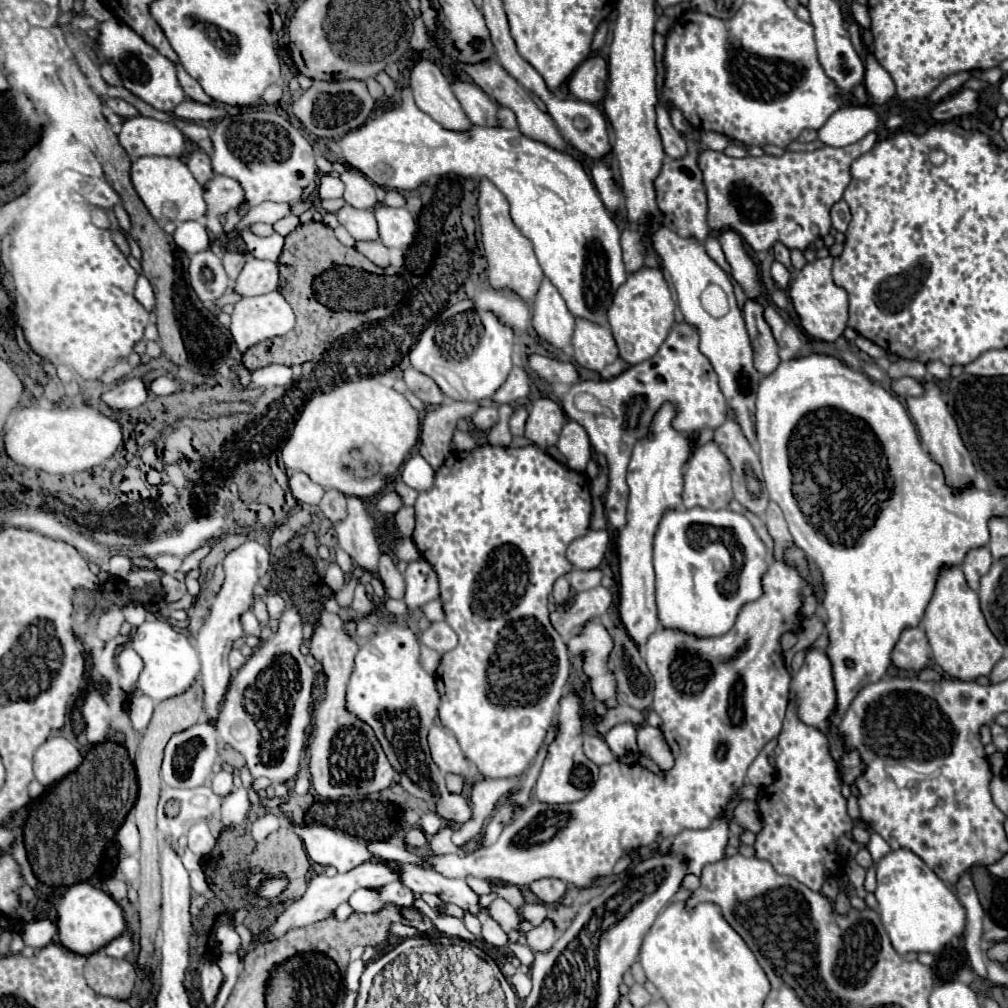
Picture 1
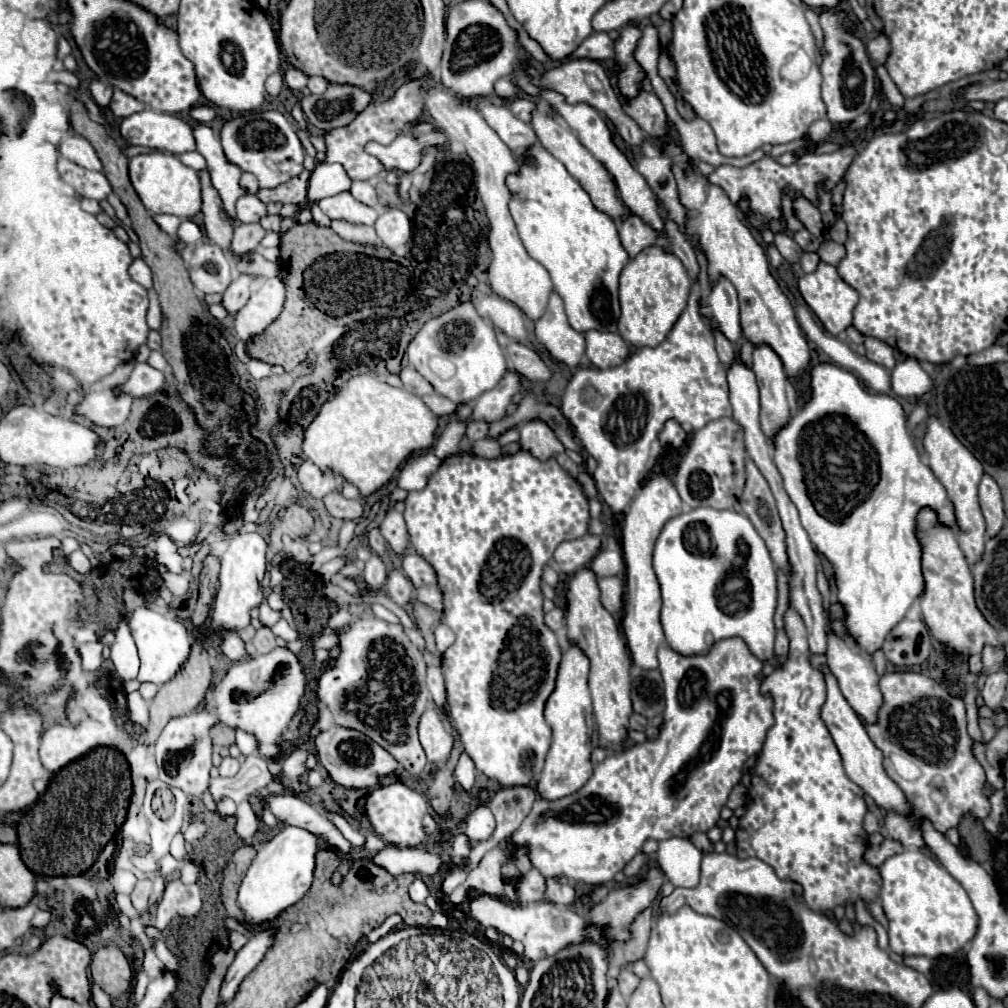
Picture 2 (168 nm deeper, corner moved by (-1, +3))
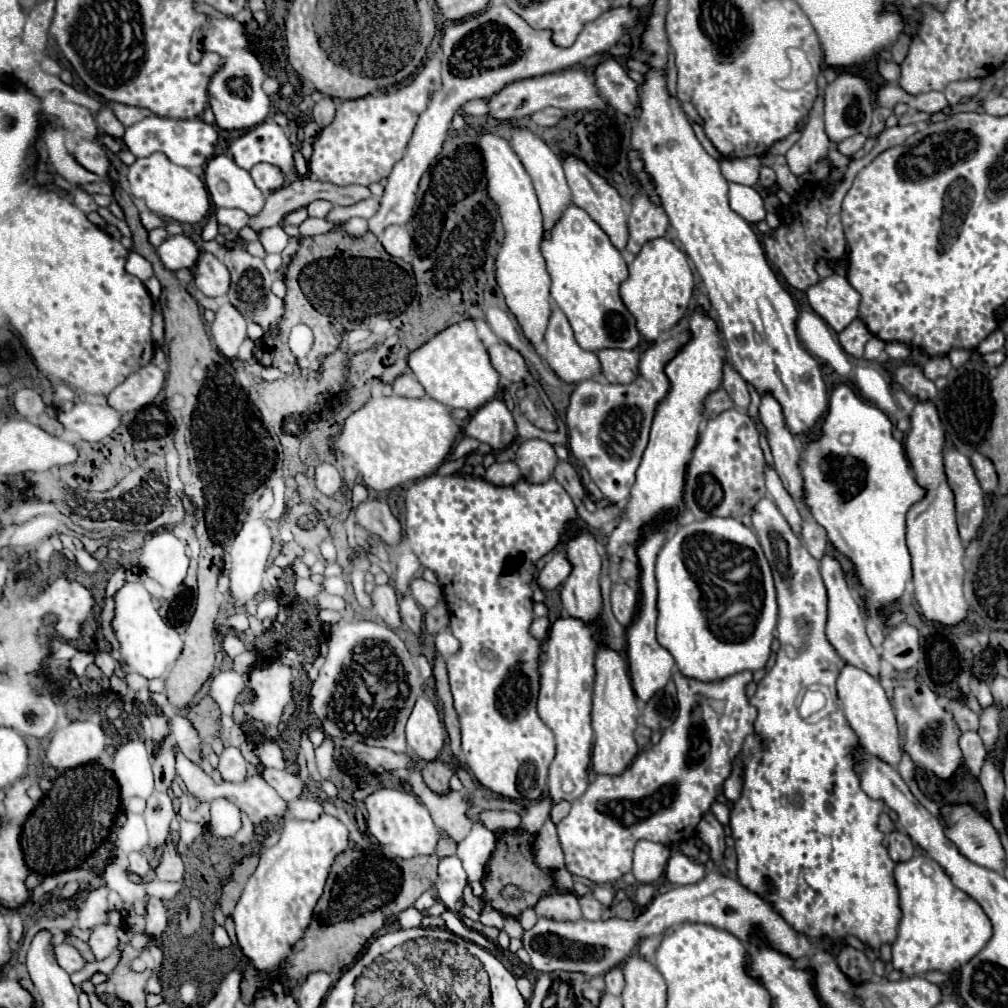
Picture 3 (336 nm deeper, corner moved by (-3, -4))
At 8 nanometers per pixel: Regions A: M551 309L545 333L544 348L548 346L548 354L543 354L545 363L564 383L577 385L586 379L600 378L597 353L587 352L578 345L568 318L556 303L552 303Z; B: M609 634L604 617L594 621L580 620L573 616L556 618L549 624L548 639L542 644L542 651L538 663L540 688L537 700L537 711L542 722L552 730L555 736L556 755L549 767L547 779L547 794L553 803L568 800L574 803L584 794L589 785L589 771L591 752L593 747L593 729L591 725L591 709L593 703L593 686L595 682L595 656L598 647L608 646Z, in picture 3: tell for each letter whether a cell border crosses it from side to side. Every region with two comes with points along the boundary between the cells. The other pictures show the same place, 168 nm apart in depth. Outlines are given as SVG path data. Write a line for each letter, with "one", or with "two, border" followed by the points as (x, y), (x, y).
A: one
B: one

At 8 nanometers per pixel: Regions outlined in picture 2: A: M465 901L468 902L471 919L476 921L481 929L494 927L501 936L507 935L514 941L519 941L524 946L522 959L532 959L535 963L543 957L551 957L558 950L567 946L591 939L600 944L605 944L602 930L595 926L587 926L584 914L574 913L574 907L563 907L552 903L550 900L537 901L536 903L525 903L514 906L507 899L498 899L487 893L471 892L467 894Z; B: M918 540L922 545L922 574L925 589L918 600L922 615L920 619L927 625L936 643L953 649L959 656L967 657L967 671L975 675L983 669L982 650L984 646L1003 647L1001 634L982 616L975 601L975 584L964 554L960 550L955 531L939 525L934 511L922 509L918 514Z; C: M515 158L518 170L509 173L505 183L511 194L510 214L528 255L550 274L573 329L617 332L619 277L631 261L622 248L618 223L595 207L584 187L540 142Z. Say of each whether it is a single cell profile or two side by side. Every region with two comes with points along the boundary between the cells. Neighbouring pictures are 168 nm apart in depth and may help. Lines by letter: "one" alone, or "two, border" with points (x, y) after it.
A: one
B: one
C: one

